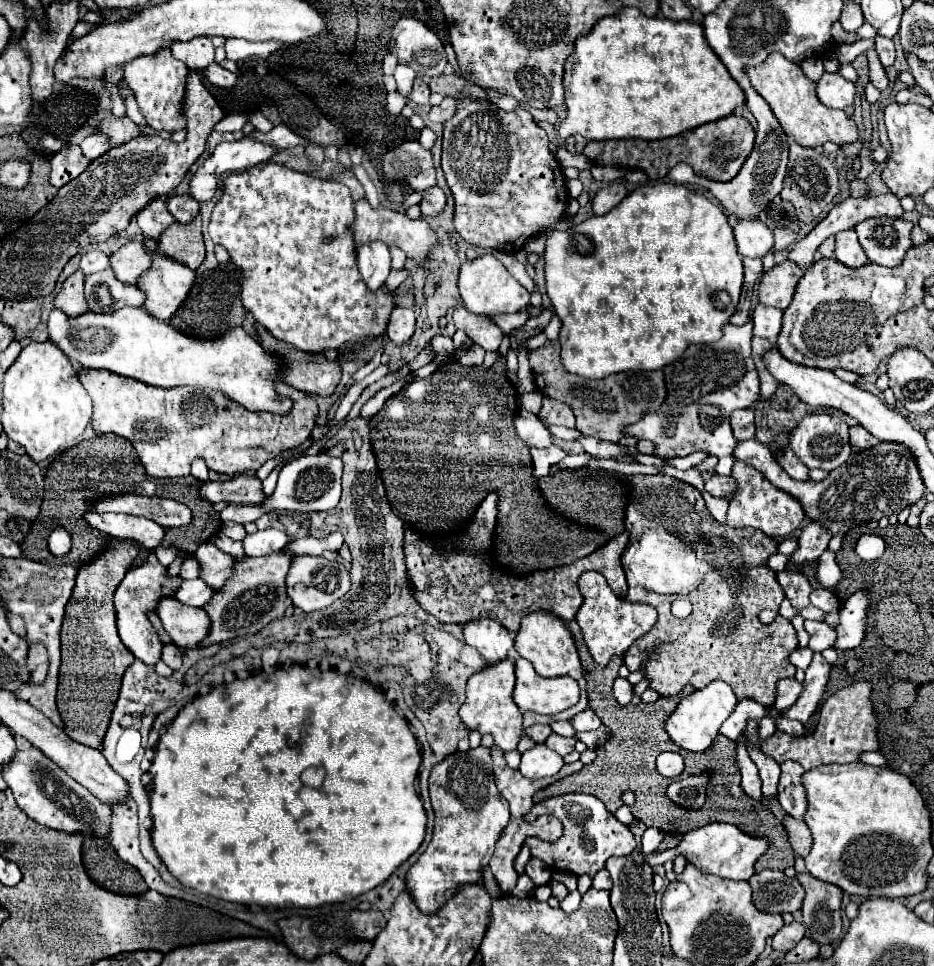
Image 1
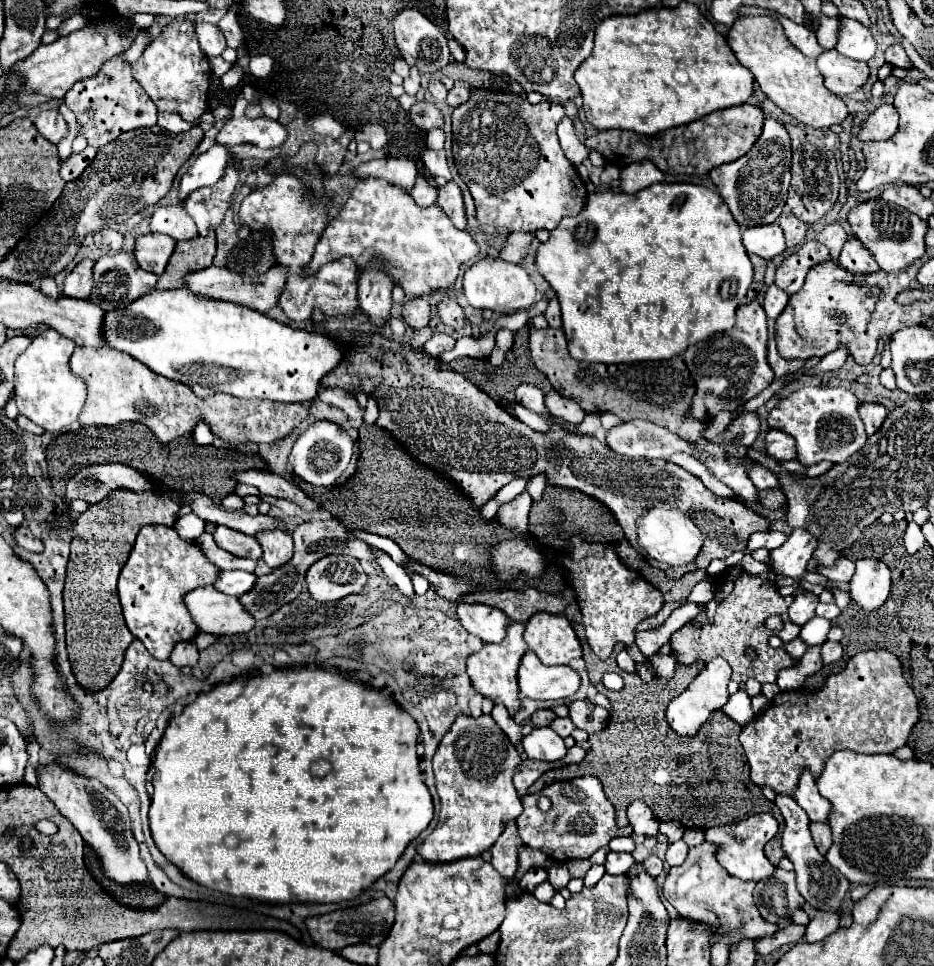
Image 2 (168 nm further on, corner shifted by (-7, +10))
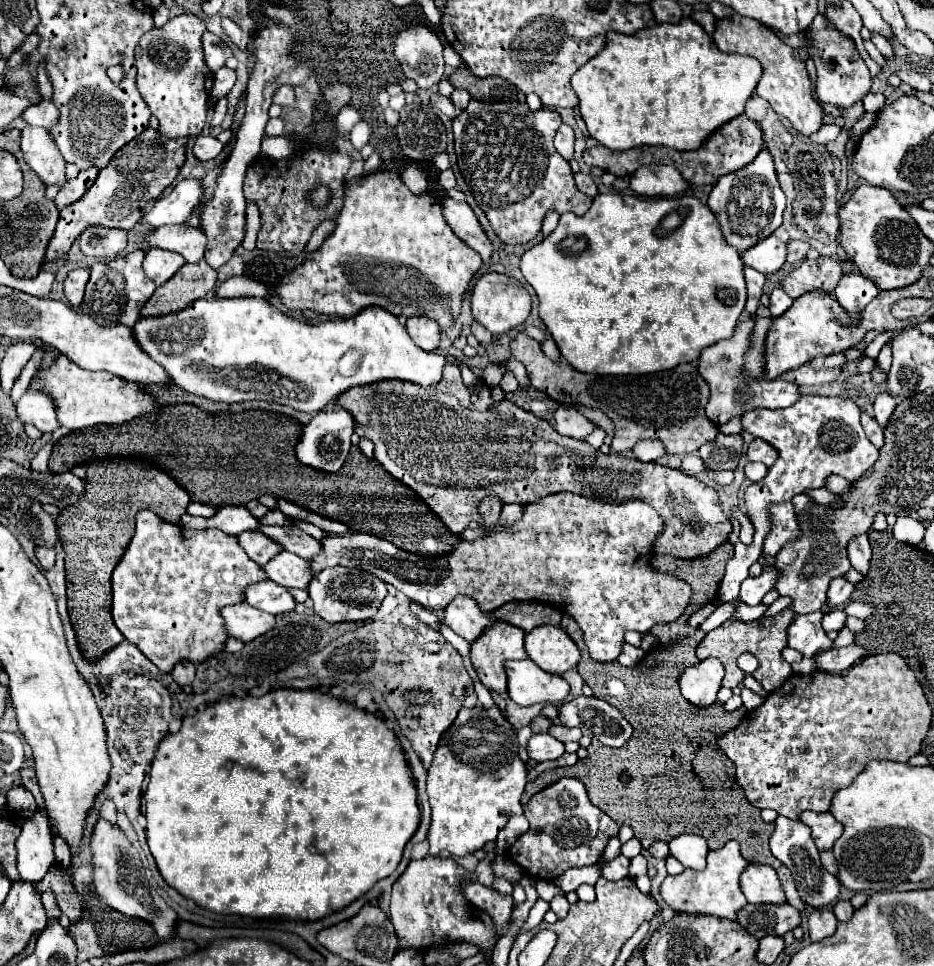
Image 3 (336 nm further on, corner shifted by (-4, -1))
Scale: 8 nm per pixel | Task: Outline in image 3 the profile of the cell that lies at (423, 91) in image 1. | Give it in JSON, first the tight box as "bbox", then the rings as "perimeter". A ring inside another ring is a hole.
{"bbox":[430,93,458,119],"perimeter":[[[432,93],[432,97],[430,97],[430,105],[432,105],[432,107],[434,107],[436,111],[440,111],[440,113],[444,113],[444,115],[448,115],[450,119],[458,115],[458,111],[456,111],[456,107],[452,105],[452,101],[450,101],[448,97],[444,97],[444,95],[440,95],[440,93]]]}

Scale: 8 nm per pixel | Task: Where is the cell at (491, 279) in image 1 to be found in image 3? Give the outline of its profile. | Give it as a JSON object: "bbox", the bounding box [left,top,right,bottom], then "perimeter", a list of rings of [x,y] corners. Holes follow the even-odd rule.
{"bbox":[472,273,532,335],"perimeter":[[[502,273],[482,275],[472,289],[472,315],[478,323],[482,323],[494,335],[502,335],[522,325],[530,315],[530,307],[532,307],[532,297],[526,291],[526,287],[518,279]]]}

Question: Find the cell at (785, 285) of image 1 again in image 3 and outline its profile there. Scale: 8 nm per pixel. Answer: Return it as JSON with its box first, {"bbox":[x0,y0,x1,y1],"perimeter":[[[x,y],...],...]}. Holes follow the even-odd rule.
{"bbox":[780,257,842,299],"perimeter":[[[816,257],[816,259],[806,259],[802,261],[792,273],[784,277],[780,283],[782,289],[792,299],[798,299],[800,295],[812,291],[812,289],[822,289],[826,293],[834,293],[834,287],[838,279],[842,277],[842,269],[836,259],[832,257]]]}

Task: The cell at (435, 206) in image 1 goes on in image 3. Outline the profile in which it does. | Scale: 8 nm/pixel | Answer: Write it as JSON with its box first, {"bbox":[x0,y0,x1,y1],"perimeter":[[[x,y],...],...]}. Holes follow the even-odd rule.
{"bbox":[442,199,492,265],"perimeter":[[[444,199],[442,201],[442,211],[444,219],[450,225],[450,229],[474,251],[482,255],[484,265],[488,265],[488,259],[492,255],[492,245],[488,237],[484,235],[474,211],[466,201],[454,201],[454,199]]]}

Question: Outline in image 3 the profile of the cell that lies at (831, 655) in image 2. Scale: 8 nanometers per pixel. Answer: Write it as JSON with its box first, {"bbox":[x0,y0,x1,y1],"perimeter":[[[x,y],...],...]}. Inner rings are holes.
{"bbox":[818,645,864,671],"perimeter":[[[848,645],[844,649],[830,649],[818,657],[818,667],[824,671],[850,669],[860,657],[864,657],[864,649],[858,645]]]}

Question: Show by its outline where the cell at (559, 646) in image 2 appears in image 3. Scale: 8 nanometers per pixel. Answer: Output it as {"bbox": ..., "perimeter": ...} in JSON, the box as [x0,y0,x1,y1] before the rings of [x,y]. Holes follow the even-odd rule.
{"bbox":[524,625,580,675],"perimeter":[[[542,625],[526,635],[524,649],[528,657],[546,673],[564,675],[580,661],[576,643],[564,633],[562,627]]]}

